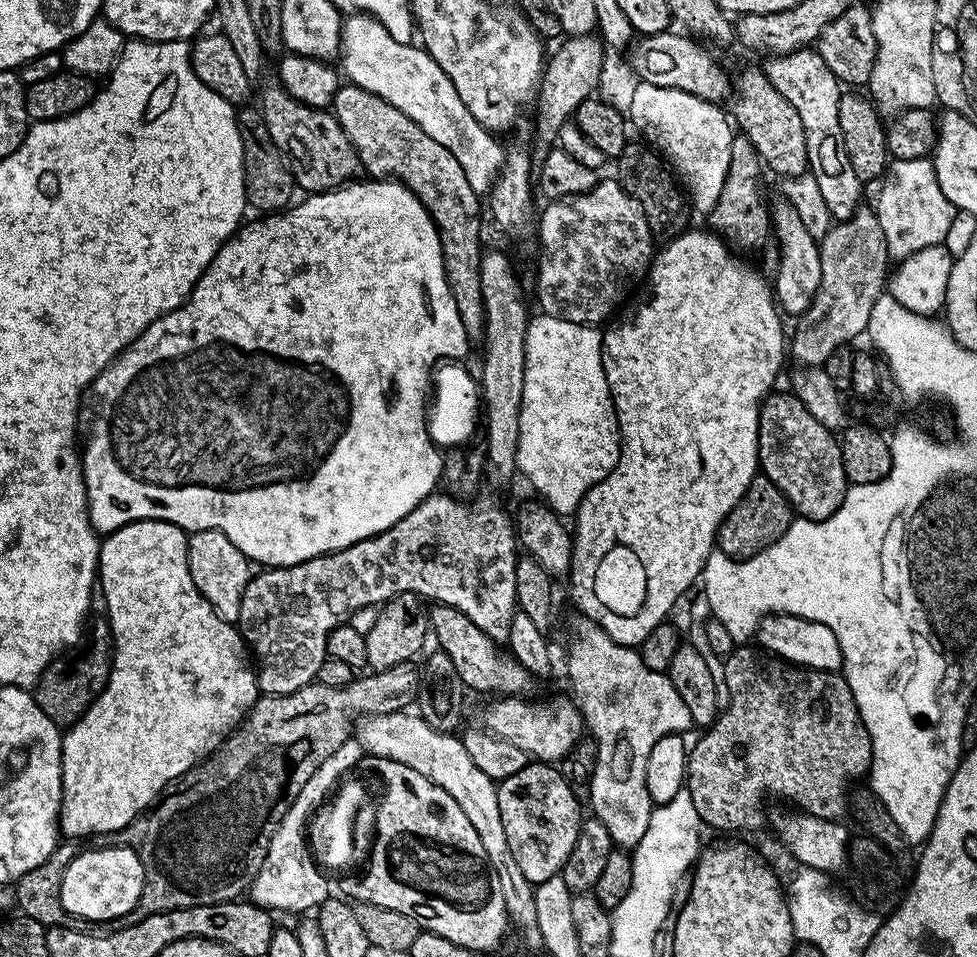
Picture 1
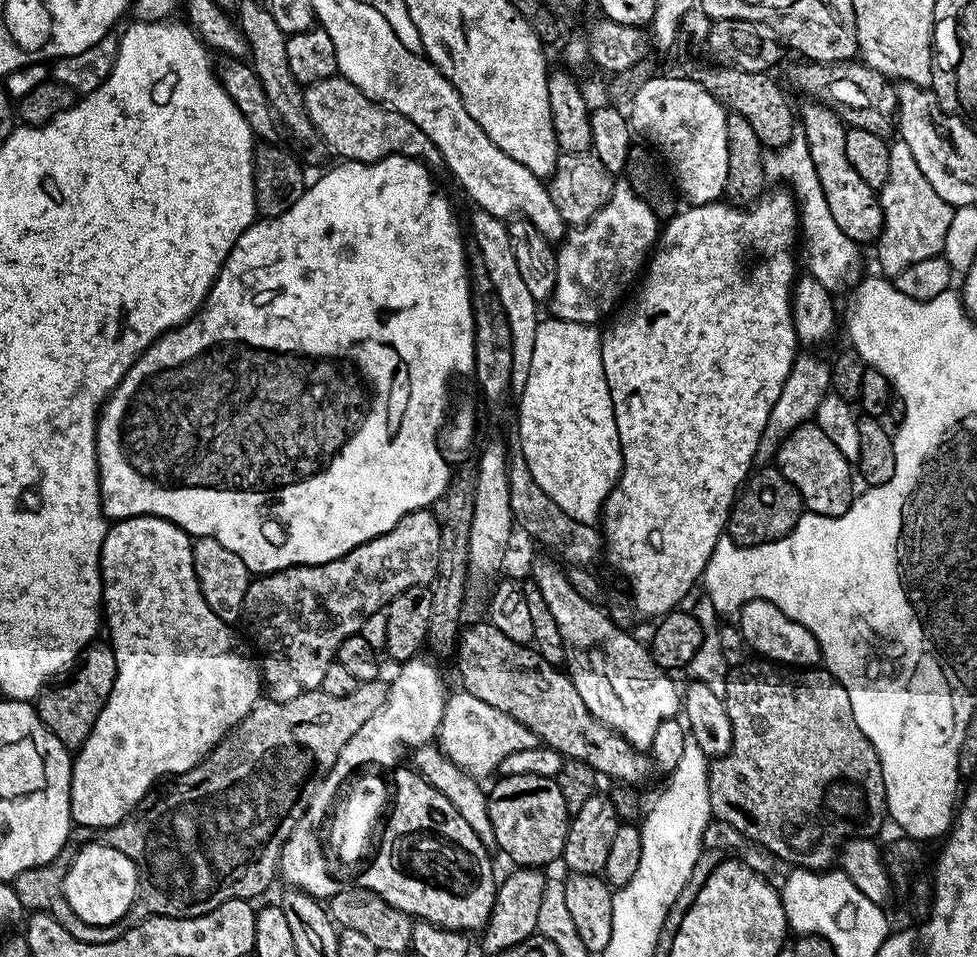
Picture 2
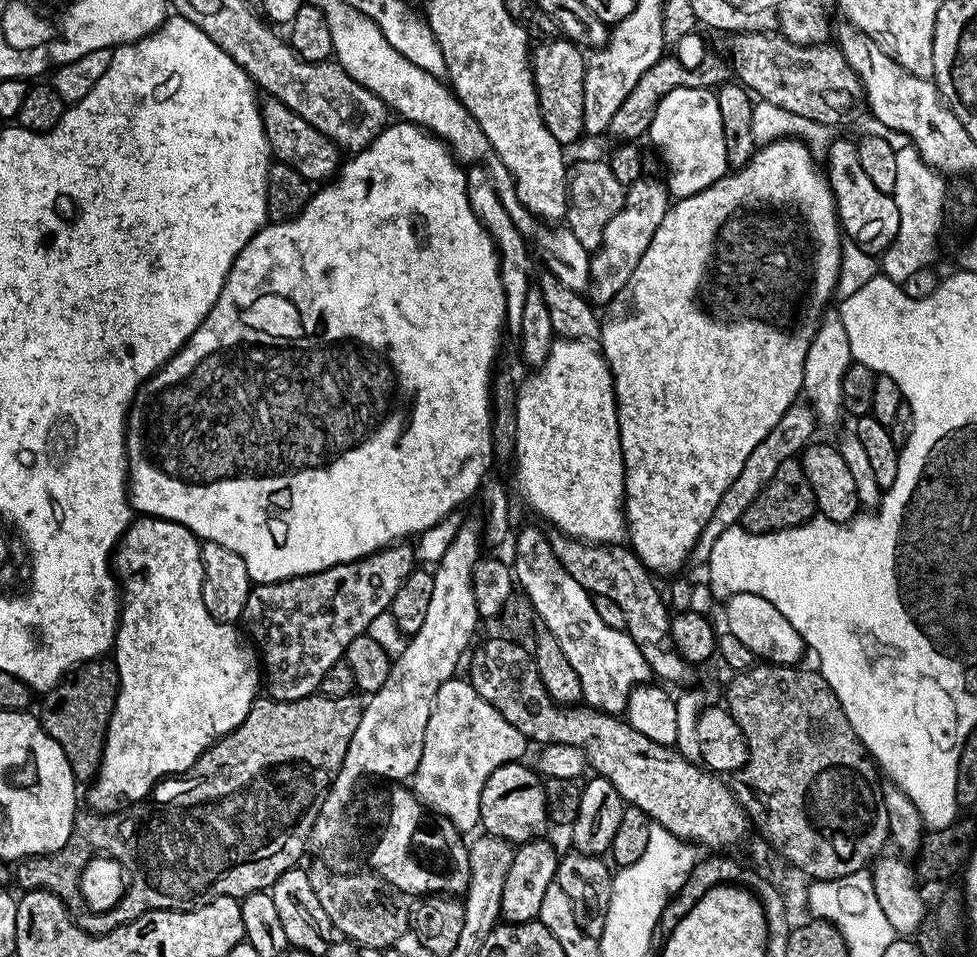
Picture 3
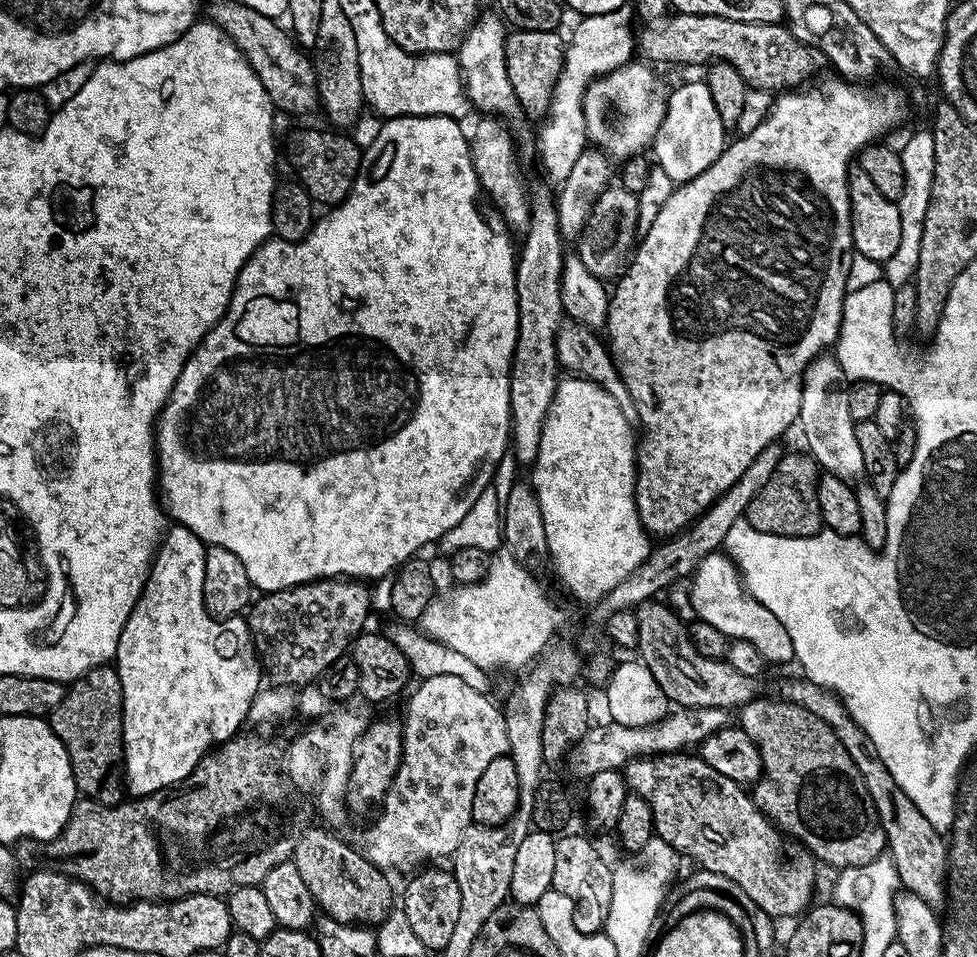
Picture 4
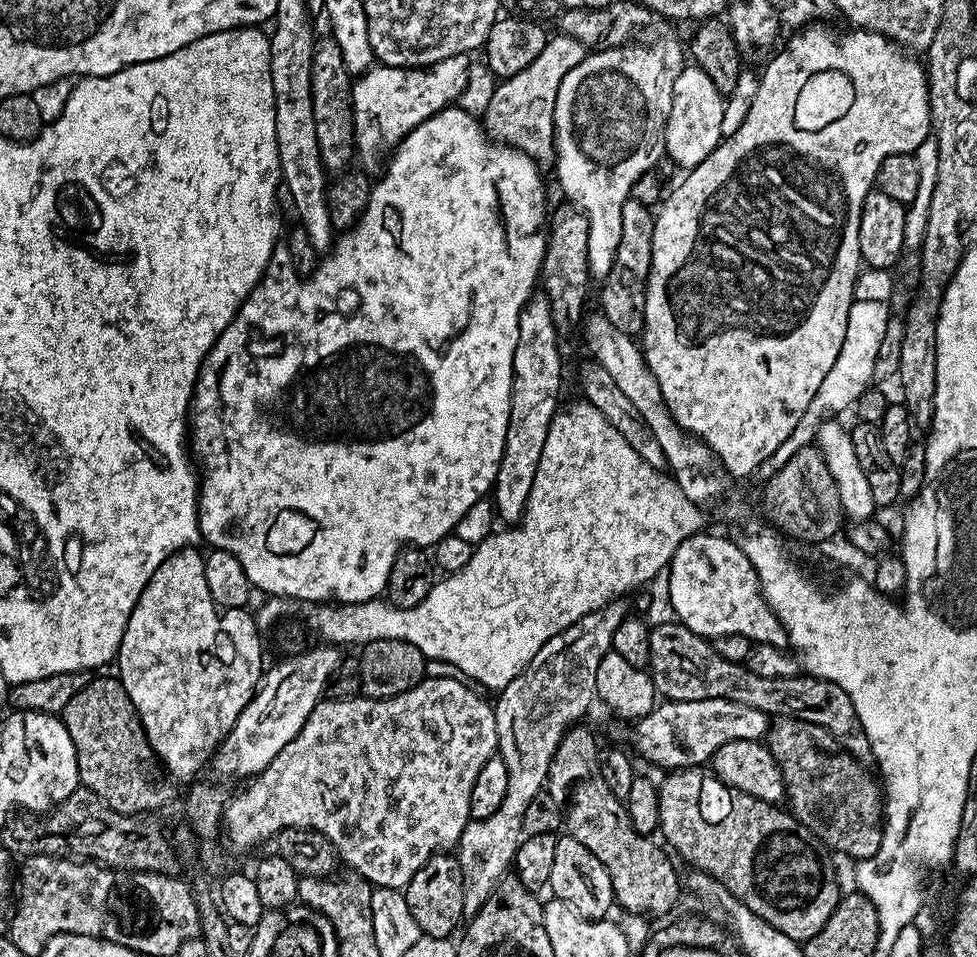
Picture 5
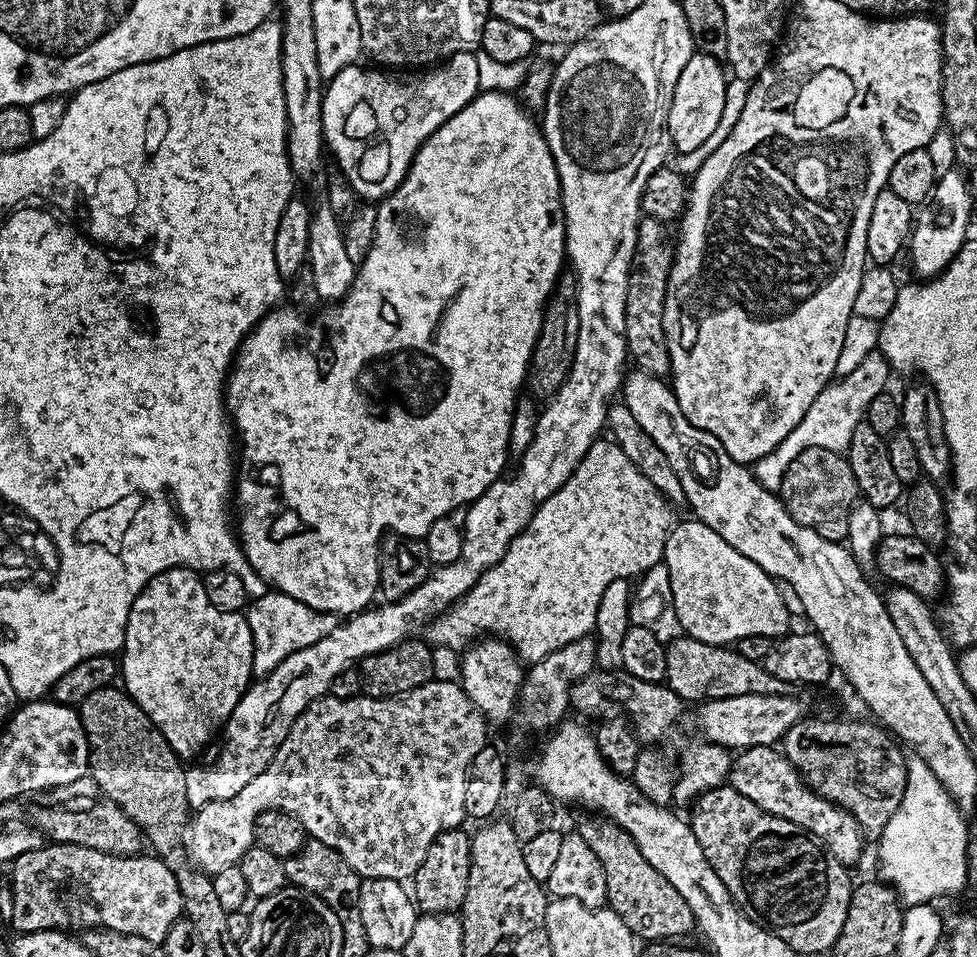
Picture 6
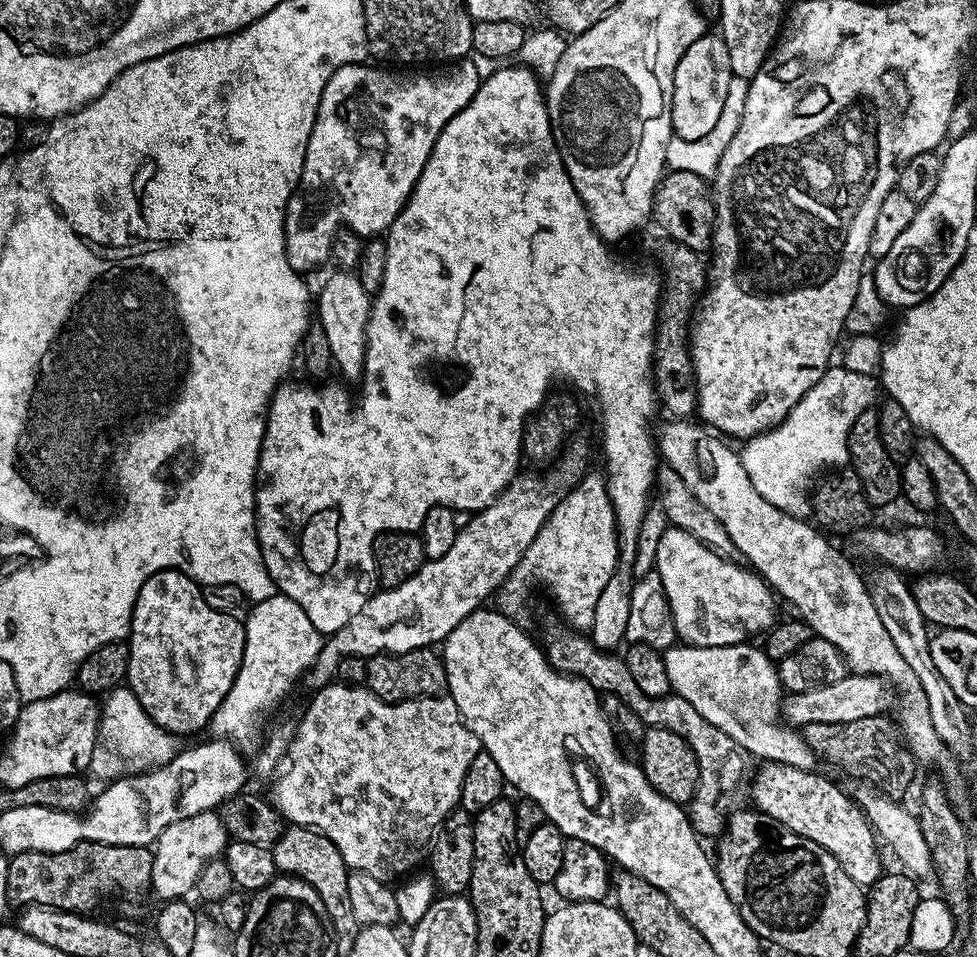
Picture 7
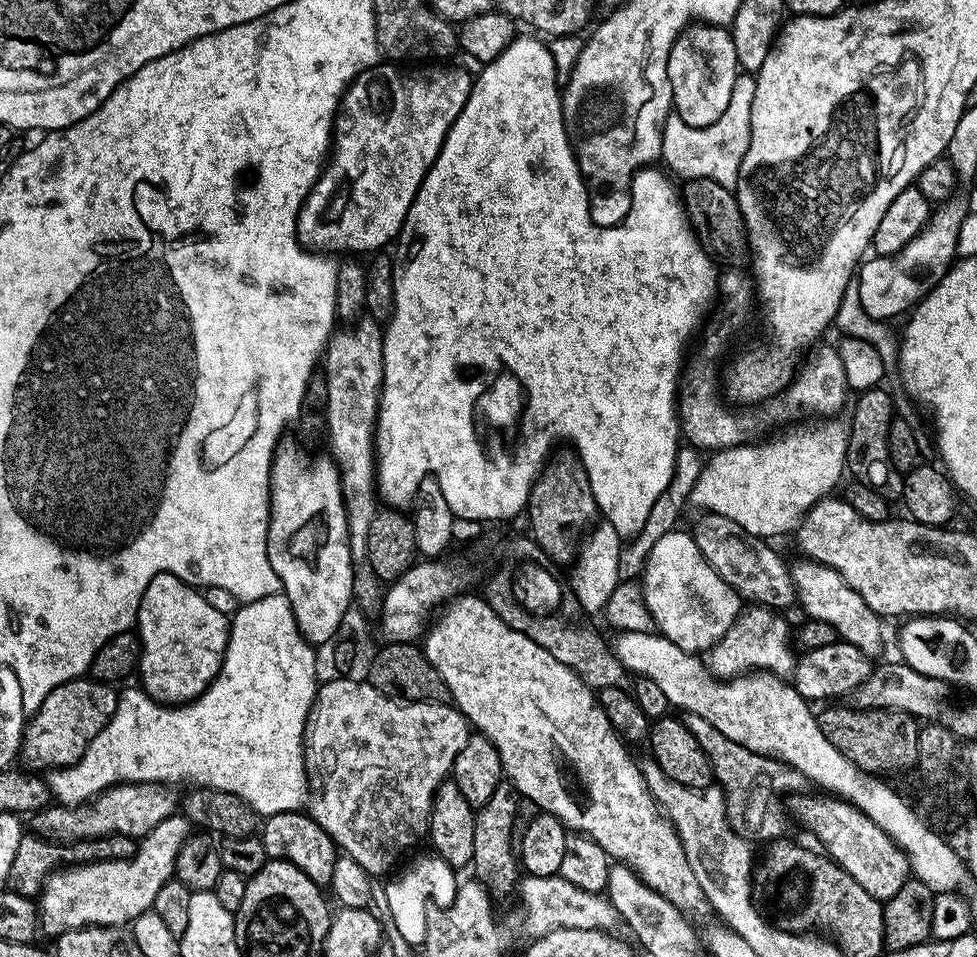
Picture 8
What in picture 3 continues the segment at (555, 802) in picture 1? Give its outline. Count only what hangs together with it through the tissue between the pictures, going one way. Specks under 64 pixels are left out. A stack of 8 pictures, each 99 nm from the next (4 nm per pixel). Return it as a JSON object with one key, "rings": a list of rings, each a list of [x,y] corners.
{"rings":[[[524,762],[504,764],[482,786],[480,795],[480,824],[489,836],[509,840],[513,846],[525,844],[545,835],[544,827],[549,827],[545,781],[539,771],[530,769]]]}

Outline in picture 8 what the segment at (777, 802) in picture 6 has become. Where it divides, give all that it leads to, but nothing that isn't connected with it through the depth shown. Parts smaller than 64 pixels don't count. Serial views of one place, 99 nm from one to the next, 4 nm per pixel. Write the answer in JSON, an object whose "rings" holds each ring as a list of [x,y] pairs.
{"rings":[[[792,794],[787,797],[786,808],[794,820],[796,815],[797,822],[820,839],[819,847],[840,865],[843,872],[850,874],[854,882],[858,882],[858,886],[866,890],[866,894],[881,902],[894,898],[894,894],[898,894],[898,890],[902,890],[902,886],[910,878],[908,859],[902,849],[847,800],[831,794],[808,795]]]}

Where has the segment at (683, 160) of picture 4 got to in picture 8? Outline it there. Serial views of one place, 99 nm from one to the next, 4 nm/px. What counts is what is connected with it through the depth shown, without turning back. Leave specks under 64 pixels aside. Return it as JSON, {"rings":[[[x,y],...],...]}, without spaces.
{"rings":[[[696,22],[685,28],[674,42],[668,59],[675,115],[695,128],[716,124],[726,106],[730,106],[730,94],[734,90],[737,75],[734,42],[727,27]]]}

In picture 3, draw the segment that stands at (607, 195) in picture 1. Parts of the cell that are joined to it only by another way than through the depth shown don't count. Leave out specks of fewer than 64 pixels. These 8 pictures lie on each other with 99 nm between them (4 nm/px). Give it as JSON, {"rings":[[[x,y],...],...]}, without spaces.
{"rings":[[[641,178],[629,185],[625,191],[624,206],[607,223],[603,230],[603,242],[593,253],[591,260],[591,278],[589,280],[588,298],[596,306],[606,306],[626,286],[639,259],[646,252],[650,241],[670,207],[670,197],[663,183]]]}

